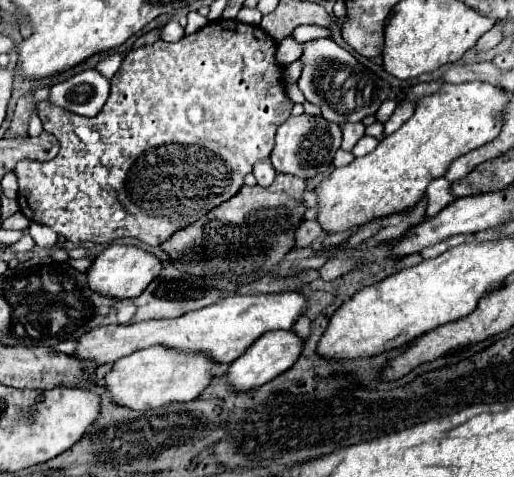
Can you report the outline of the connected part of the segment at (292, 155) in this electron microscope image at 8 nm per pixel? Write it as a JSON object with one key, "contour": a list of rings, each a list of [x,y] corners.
{"contour":[[[308,114],[290,116],[276,130],[276,146],[272,150],[270,162],[280,174],[290,174],[310,180],[322,174],[332,164],[332,158],[340,148],[340,142],[342,142],[342,130],[338,124],[328,122],[320,116],[308,116]]]}

